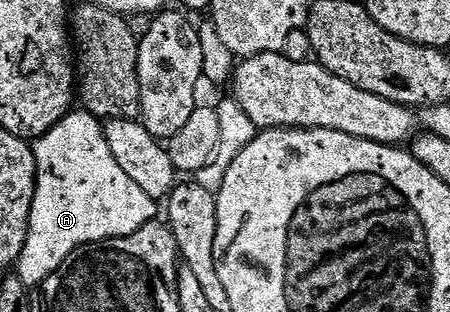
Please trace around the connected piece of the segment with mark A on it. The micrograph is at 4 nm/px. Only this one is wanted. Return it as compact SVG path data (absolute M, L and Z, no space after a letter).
M67 112L56 127L33 141L32 147L38 180L35 183L26 241L16 265L16 274L27 288L37 289L65 262L68 254L72 254L77 248L95 244L98 240L111 240L132 234L159 215L160 208L155 200L148 198L148 194L144 194L144 190L140 190L140 186L136 186L136 182L132 182L132 178L128 178L128 174L120 170L116 158L112 158L103 121L91 112Z

